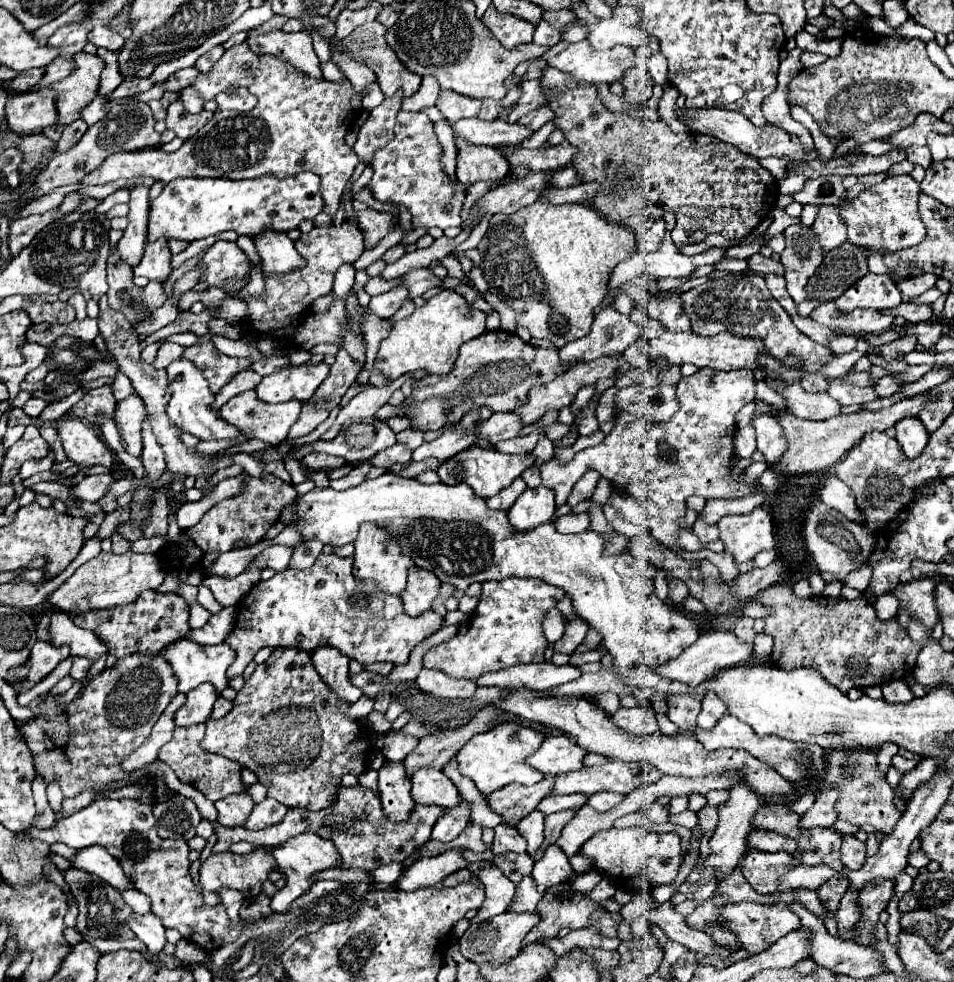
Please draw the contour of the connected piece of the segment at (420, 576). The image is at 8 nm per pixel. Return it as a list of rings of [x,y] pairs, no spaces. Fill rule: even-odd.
[[[416,565],[408,571],[408,585],[402,593],[404,611],[410,617],[418,617],[432,609],[432,601],[440,595],[440,581],[432,571],[418,569]]]

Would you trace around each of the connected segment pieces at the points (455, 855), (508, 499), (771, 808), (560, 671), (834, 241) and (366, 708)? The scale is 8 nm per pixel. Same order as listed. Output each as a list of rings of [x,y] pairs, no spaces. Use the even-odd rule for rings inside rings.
[[[454,847],[448,849],[446,853],[430,859],[418,859],[414,861],[400,877],[398,889],[400,891],[416,891],[416,889],[426,889],[438,885],[444,877],[458,869],[466,869],[466,859],[464,859],[464,847]]]
[[[518,477],[510,487],[502,489],[498,495],[490,497],[486,503],[488,503],[488,507],[490,507],[490,509],[508,511],[508,509],[514,505],[514,501],[516,501],[524,491],[526,491],[526,483],[524,483],[524,479],[522,479],[522,477]]]
[[[764,805],[754,821],[752,821],[752,827],[754,829],[768,829],[768,831],[784,831],[788,837],[792,837],[792,829],[798,829],[798,821],[800,821],[800,815],[792,813],[786,805]]]
[[[522,663],[514,667],[506,667],[500,671],[482,673],[476,679],[478,687],[498,685],[498,687],[528,687],[532,691],[542,691],[548,687],[556,687],[580,677],[580,669],[574,665],[556,667],[552,663]]]
[[[834,205],[820,207],[812,231],[818,235],[824,253],[828,253],[834,247],[840,247],[846,241],[846,223],[842,221],[838,207]]]
[[[362,695],[354,705],[350,705],[350,707],[348,707],[346,715],[348,715],[350,719],[364,719],[364,717],[372,711],[372,705],[374,705],[374,701],[372,701],[370,697]]]

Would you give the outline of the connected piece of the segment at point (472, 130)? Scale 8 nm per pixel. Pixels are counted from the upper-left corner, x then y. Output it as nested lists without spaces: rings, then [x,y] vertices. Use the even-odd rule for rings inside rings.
[[[462,119],[452,125],[454,135],[464,137],[468,143],[474,145],[518,145],[524,139],[532,137],[532,129],[526,129],[518,123],[506,123],[504,119],[482,121],[482,119]]]

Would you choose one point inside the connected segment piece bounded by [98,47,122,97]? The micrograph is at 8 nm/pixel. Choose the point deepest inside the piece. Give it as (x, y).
(110, 79)

